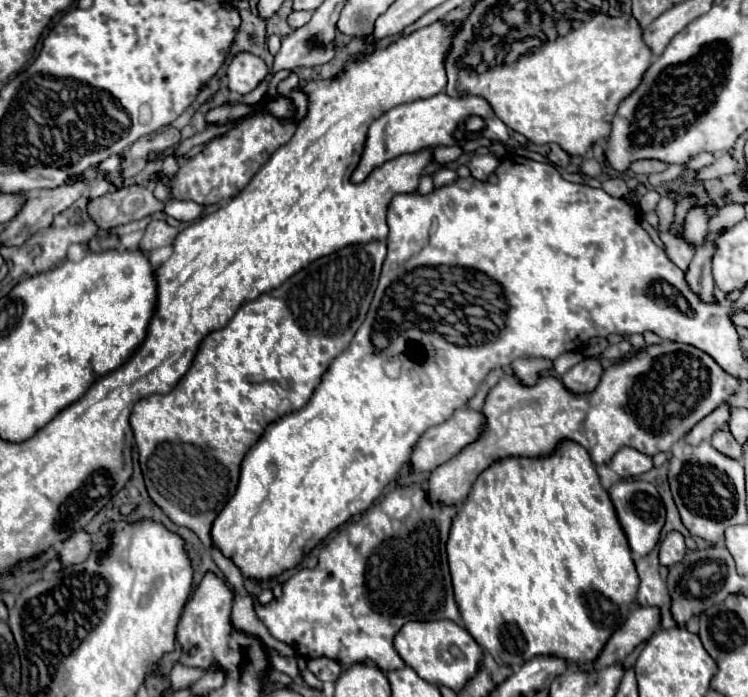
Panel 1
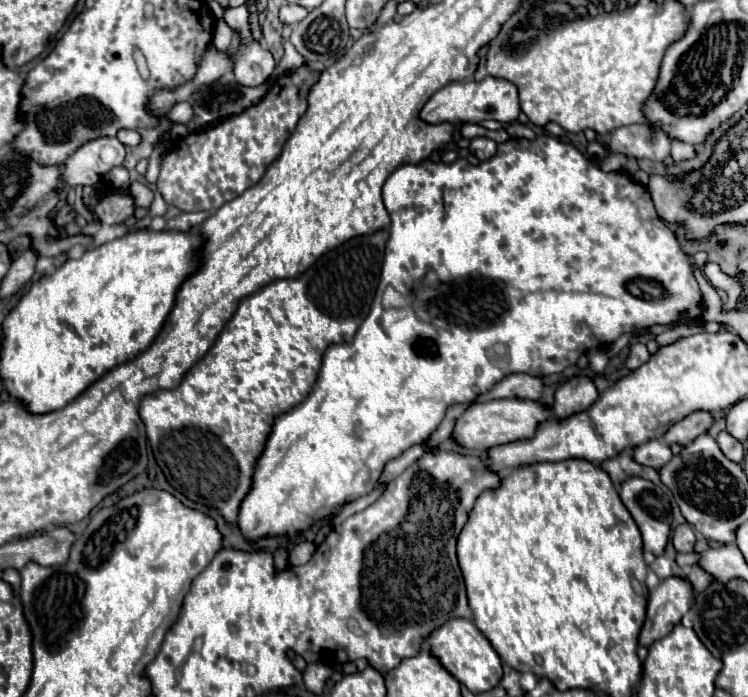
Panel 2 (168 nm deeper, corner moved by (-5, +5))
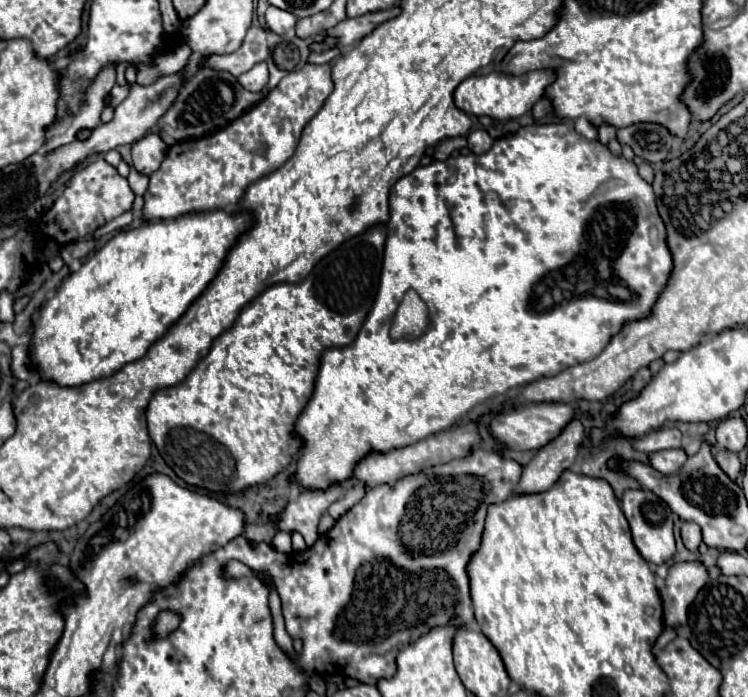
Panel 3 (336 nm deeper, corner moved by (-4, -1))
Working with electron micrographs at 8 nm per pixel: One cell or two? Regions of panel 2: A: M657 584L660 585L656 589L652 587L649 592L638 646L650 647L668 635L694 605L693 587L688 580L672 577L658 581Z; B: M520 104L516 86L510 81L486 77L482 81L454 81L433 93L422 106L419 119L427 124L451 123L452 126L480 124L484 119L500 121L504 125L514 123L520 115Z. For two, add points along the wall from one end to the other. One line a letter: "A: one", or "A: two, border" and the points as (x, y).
A: one
B: one

